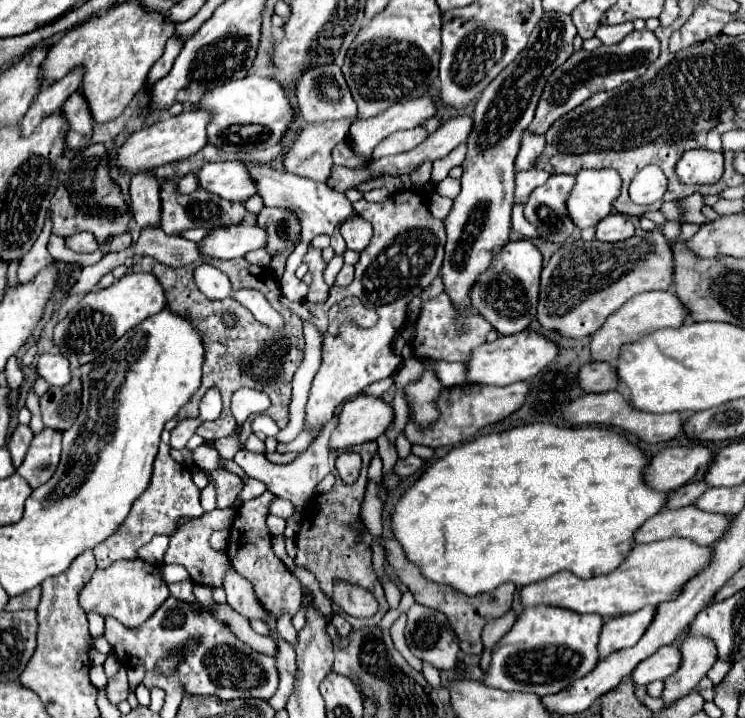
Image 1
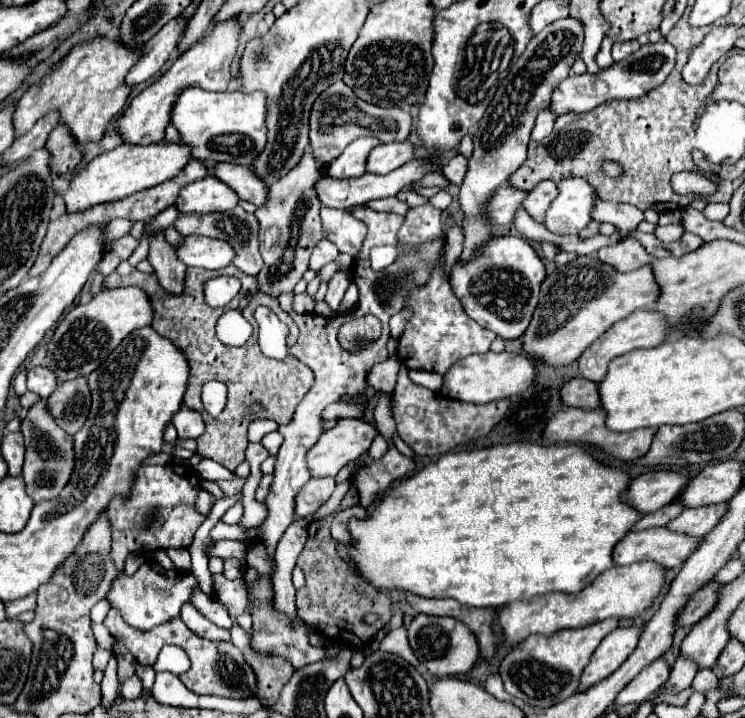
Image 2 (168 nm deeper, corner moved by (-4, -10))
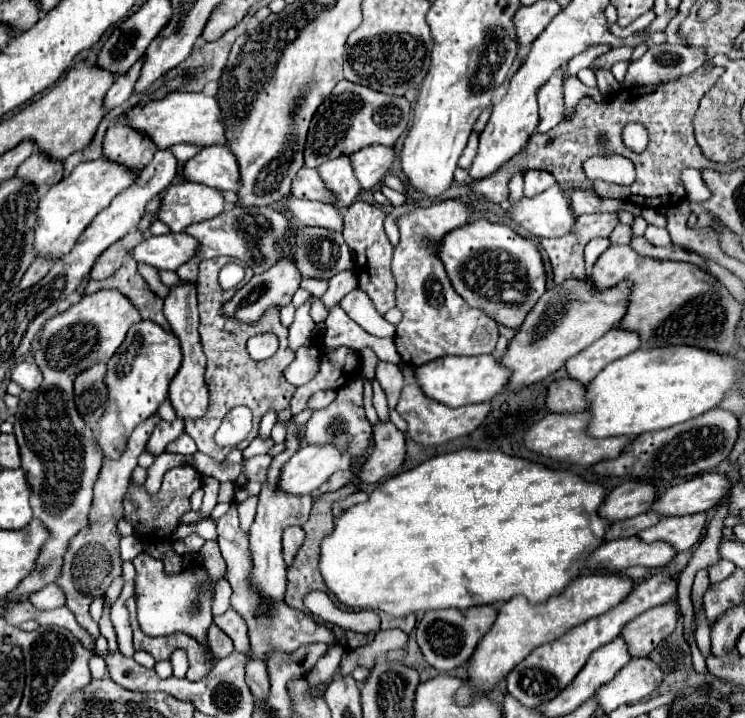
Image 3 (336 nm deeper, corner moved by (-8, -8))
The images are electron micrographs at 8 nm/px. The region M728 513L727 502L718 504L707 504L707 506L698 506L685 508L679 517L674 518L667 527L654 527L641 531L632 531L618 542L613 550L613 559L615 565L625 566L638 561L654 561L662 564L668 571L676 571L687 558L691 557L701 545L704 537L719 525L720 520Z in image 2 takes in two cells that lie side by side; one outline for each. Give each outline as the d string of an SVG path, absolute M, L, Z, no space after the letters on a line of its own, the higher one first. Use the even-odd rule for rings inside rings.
M727 502L685 508L667 527L675 532L706 537L727 513Z
M654 527L627 534L616 544L612 556L615 565L625 566L638 561L650 560L662 564L668 571L672 571L672 568L674 568L673 571L676 571L703 545L703 542L703 536L675 532L669 530L668 527Z

